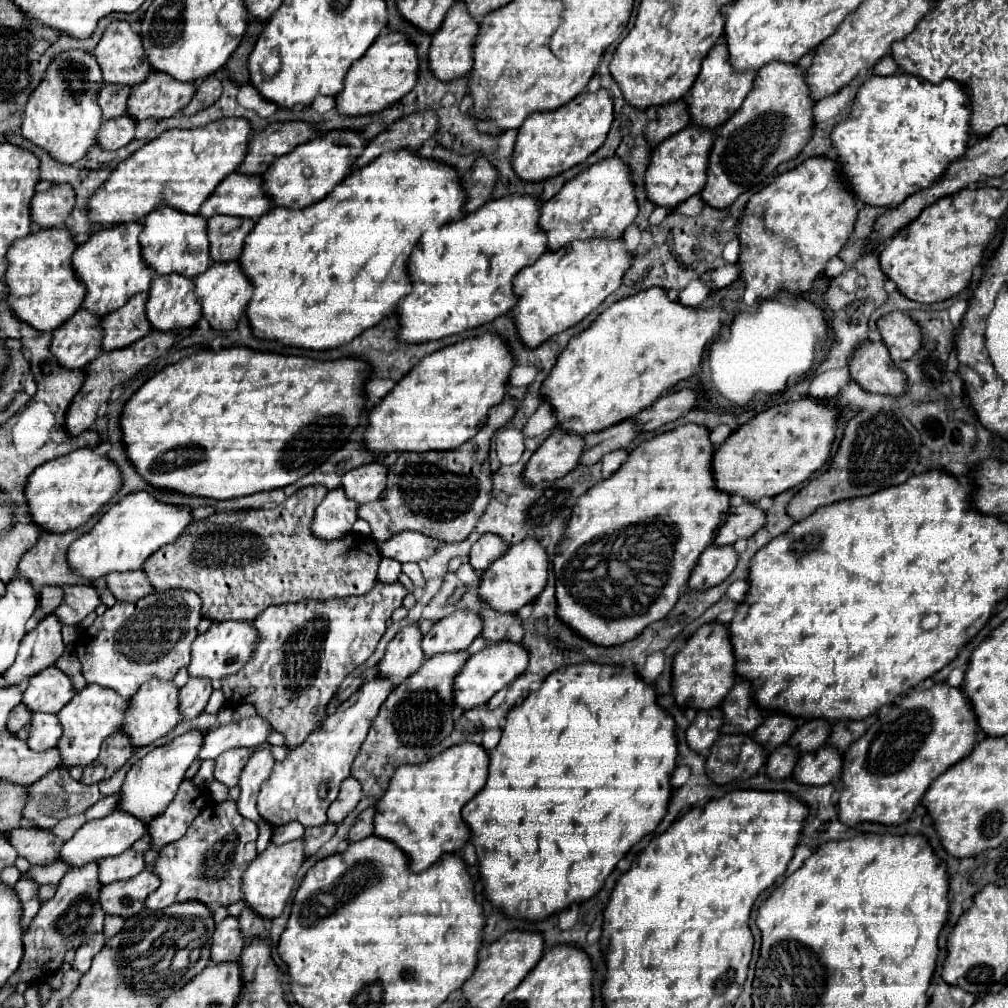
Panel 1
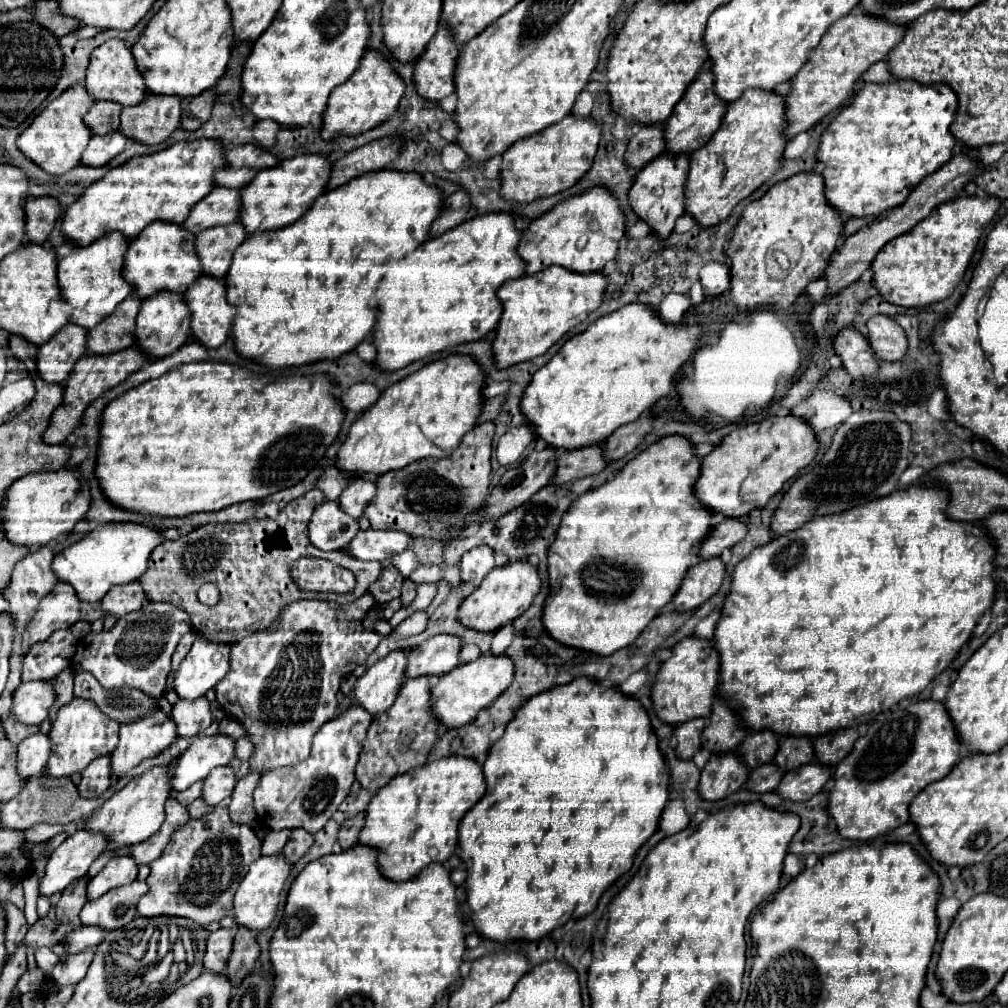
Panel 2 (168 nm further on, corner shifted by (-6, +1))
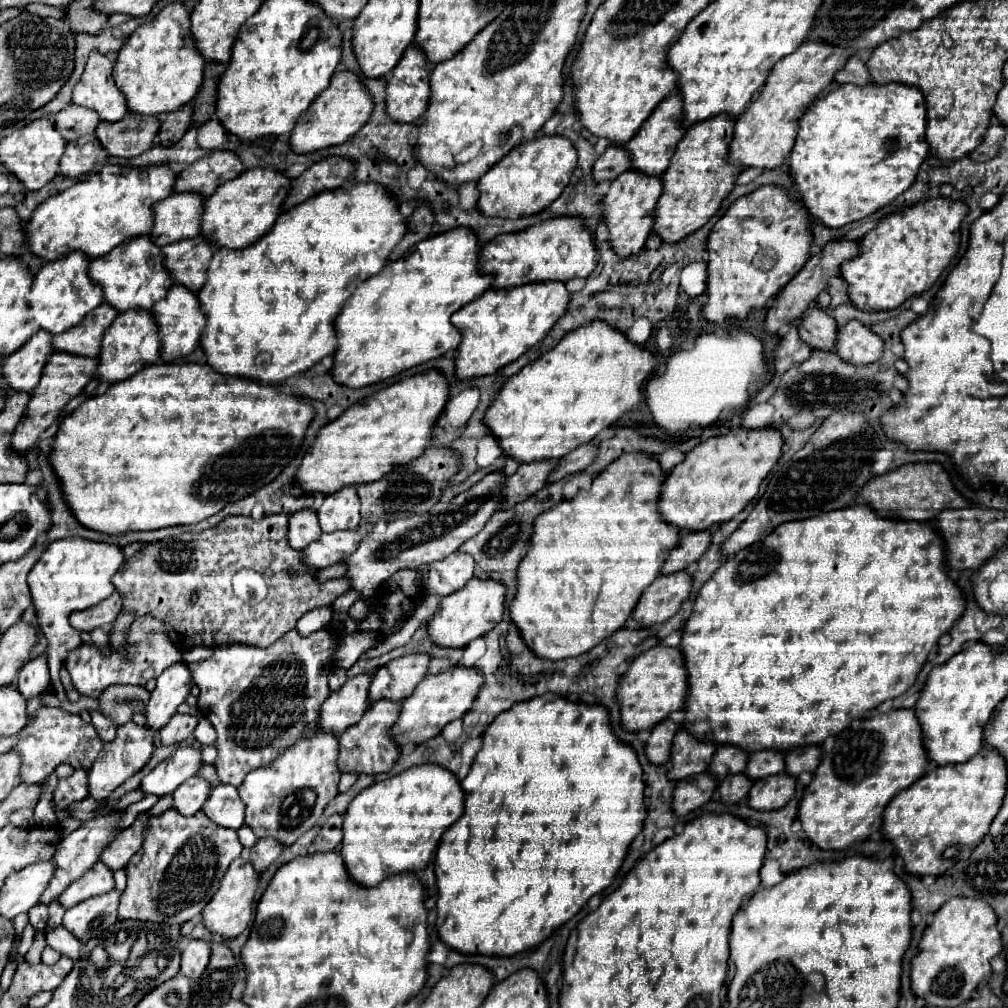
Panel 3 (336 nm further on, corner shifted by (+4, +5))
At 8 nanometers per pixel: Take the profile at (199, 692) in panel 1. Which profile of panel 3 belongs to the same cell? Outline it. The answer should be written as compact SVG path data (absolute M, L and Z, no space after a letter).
M176 713L174 719L170 719L170 723L160 731L160 745L172 747L172 745L188 739L194 733L196 725L198 725L198 717Z

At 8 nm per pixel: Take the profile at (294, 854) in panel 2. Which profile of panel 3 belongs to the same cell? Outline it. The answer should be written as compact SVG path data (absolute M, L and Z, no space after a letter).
M270 837L258 839L256 845L250 849L250 857L248 857L248 859L250 859L252 867L254 867L258 873L262 873L262 871L280 855L282 849L284 849L284 847L282 847L278 841L270 839Z

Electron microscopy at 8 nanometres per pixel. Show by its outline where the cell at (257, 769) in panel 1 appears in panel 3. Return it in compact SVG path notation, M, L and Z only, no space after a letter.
M218 785L212 789L210 797L202 805L202 813L214 821L218 827L228 829L240 829L244 823L244 807L238 799L236 787L230 785Z

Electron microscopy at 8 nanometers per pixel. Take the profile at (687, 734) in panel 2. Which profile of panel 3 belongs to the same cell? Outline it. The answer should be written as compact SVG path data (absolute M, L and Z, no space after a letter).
M670 719L662 721L658 727L652 729L652 735L644 747L644 753L652 765L666 763L666 755L670 755L670 743L672 743L676 731L678 731L678 725Z

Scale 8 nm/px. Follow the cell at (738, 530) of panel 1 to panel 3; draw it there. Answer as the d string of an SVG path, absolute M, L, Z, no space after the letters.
M684 531L678 539L678 547L670 551L670 557L666 559L664 567L662 567L662 575L670 575L670 573L676 573L676 571L682 571L686 569L690 563L698 561L704 551L708 549L710 545L710 531L698 531L698 533L690 533L690 531Z

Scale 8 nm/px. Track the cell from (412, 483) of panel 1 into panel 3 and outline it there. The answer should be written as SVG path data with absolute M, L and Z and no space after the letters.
M428 447L420 457L412 459L408 465L394 469L390 475L366 485L358 485L358 497L362 503L362 519L370 523L390 521L396 517L424 515L432 505L442 499L446 481L458 473L458 457L446 447Z

